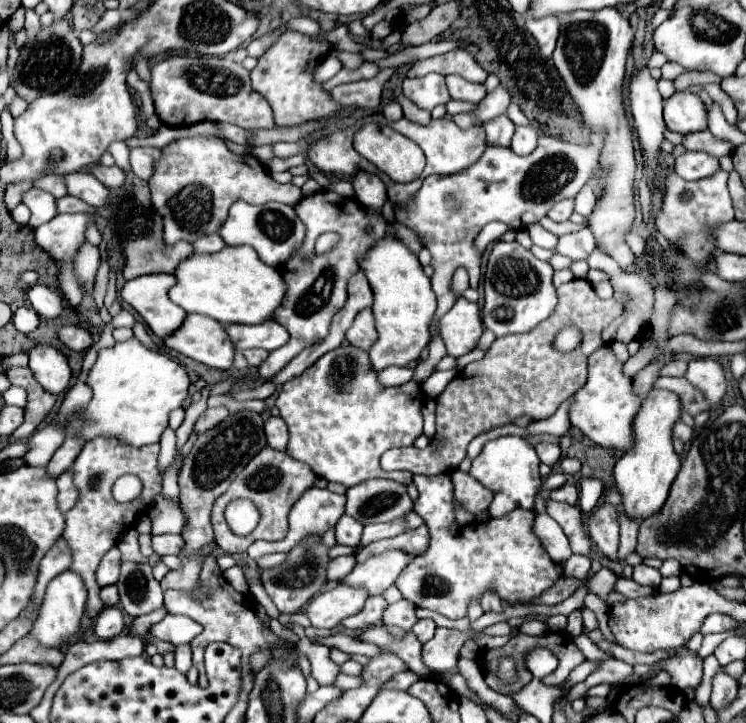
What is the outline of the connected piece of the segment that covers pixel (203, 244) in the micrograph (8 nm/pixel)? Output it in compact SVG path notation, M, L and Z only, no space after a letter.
M211 234L211 236L205 236L205 238L199 238L197 242L193 242L193 248L197 254L213 254L213 252L219 252L225 248L225 242L219 234Z

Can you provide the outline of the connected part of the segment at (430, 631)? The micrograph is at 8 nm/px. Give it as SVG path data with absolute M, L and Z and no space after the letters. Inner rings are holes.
M425 618L425 620L419 620L413 628L411 628L411 632L419 638L419 642L427 642L427 640L431 640L433 638L433 634L435 634L435 622L433 620L429 620L429 618Z

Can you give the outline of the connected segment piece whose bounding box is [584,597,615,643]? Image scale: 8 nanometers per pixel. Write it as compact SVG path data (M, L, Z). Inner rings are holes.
M585 597L584 607L589 608L595 613L599 623L599 629L605 639L611 643L614 643L615 640L608 627L609 613L607 612L609 611L609 606L605 605L599 597Z

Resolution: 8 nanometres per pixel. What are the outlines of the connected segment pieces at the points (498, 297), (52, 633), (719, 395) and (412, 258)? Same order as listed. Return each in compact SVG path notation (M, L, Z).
M495 242L487 264L485 284L483 284L485 328L489 328L497 338L501 338L507 334L529 332L545 318L549 318L559 302L551 276L553 276L551 264L535 258L519 242Z
M73 570L61 572L47 586L47 594L45 594L45 602L41 606L41 614L39 614L39 618L33 626L33 638L39 640L41 644L49 646L49 648L59 648L61 644L65 644L77 632L85 604L87 604L87 588L85 588L85 582L81 580L81 576L75 574Z
M695 358L689 362L685 378L705 396L705 400L715 406L727 394L727 380L721 364L713 358Z
M391 230L377 240L367 254L359 260L369 286L373 290L373 316L379 332L379 340L369 350L369 360L375 372L387 366L407 366L419 360L421 350L429 344L429 322L435 314L437 302L431 290L431 282L419 264L417 254L413 254Z

